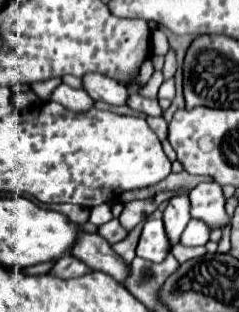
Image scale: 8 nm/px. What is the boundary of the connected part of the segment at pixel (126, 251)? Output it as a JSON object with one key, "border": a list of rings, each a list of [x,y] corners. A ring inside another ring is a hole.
{"border":[[[141,223],[133,229],[133,231],[129,231],[129,237],[127,239],[123,239],[121,243],[117,243],[117,245],[113,245],[113,249],[119,253],[119,257],[125,261],[125,263],[131,263],[133,259],[135,259],[135,247],[137,247],[137,239],[139,239],[139,235],[141,235]]]}

